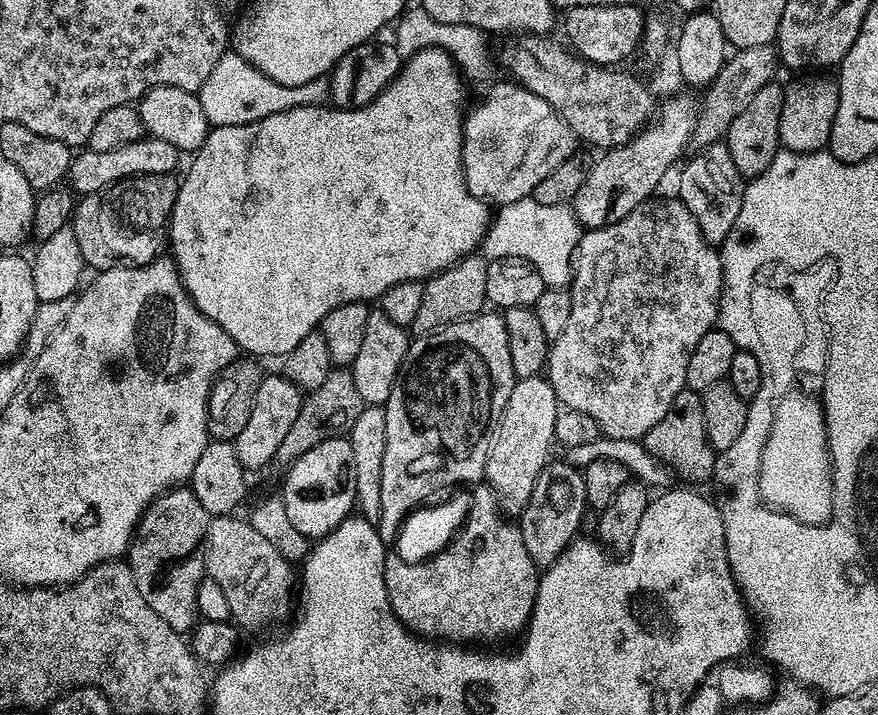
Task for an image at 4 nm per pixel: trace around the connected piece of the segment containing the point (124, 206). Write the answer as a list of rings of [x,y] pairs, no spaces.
[[[146,174],[145,176],[131,176],[128,180],[119,180],[118,183],[112,184],[108,188],[98,190],[89,196],[80,196],[76,205],[75,212],[72,213],[72,223],[70,227],[74,230],[74,238],[78,238],[78,250],[82,250],[82,258],[85,265],[92,270],[103,270],[113,267],[114,260],[112,260],[112,252],[116,256],[140,256],[136,258],[144,258],[149,255],[148,247],[155,242],[156,239],[161,239],[162,233],[165,231],[166,225],[172,214],[172,207],[176,201],[176,195],[180,189],[180,180],[172,174]]]

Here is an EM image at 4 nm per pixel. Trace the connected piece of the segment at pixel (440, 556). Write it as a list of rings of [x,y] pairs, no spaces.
[[[480,482],[471,489],[472,505],[469,508],[468,516],[453,535],[452,539],[440,552],[434,553],[432,557],[421,564],[411,564],[404,562],[402,558],[395,554],[388,554],[384,557],[384,581],[386,582],[386,594],[392,603],[392,609],[396,617],[403,622],[405,628],[412,629],[413,632],[424,638],[435,638],[440,642],[480,642],[476,640],[504,640],[507,636],[523,633],[528,626],[528,620],[532,617],[534,602],[538,594],[541,573],[538,571],[536,563],[530,558],[530,553],[526,550],[526,542],[522,542],[519,523],[513,522],[505,517],[500,511],[500,503],[494,494],[494,490],[486,482]]]

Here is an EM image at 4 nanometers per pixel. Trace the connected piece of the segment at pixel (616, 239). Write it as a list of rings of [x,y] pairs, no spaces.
[[[649,198],[639,204],[626,218],[614,222],[610,226],[587,229],[581,235],[576,254],[572,257],[572,282],[570,291],[570,318],[562,334],[558,334],[556,340],[551,341],[548,349],[548,362],[546,365],[546,378],[554,390],[557,401],[563,407],[570,410],[579,410],[589,418],[598,422],[601,433],[608,438],[630,438],[643,441],[644,436],[670,410],[670,402],[678,398],[678,394],[686,386],[686,366],[690,362],[690,354],[694,354],[694,346],[702,338],[702,334],[713,331],[717,327],[720,314],[720,295],[724,289],[724,271],[720,261],[719,251],[713,245],[706,242],[706,238],[700,233],[698,222],[690,210],[678,198],[672,200],[656,200]]]

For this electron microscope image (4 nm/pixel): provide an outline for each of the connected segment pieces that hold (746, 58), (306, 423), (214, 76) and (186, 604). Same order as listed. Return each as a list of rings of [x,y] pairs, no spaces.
[[[767,44],[766,46],[750,46],[749,48],[741,48],[739,50],[733,51],[731,55],[729,55],[728,59],[725,60],[724,65],[722,66],[722,70],[718,74],[718,78],[714,78],[712,80],[712,83],[707,85],[705,92],[708,93],[706,93],[704,96],[704,104],[702,100],[702,105],[699,107],[699,110],[696,113],[696,125],[694,126],[694,130],[692,131],[692,139],[690,141],[691,147],[693,149],[699,150],[702,148],[709,148],[709,146],[711,146],[712,144],[721,143],[721,141],[723,141],[725,137],[727,137],[730,126],[734,122],[734,118],[738,118],[738,114],[742,114],[742,110],[746,110],[746,106],[750,102],[750,98],[754,98],[754,94],[758,94],[758,90],[762,90],[762,86],[773,83],[773,81],[777,79],[776,66],[778,67],[778,53],[777,49],[773,47],[772,44]]]
[[[344,366],[333,367],[326,382],[322,382],[318,390],[304,396],[304,405],[298,410],[298,418],[294,418],[294,426],[290,426],[286,438],[282,438],[282,446],[278,446],[275,463],[290,466],[298,458],[302,458],[306,450],[314,450],[314,446],[327,440],[347,437],[358,414],[362,414],[365,407],[362,398],[358,398],[358,389],[354,386],[351,371]]]
[[[231,50],[224,52],[222,58],[218,58],[214,70],[210,70],[210,78],[202,82],[198,95],[202,102],[202,110],[206,110],[209,125],[218,128],[258,122],[282,110],[324,104],[329,99],[327,79],[311,80],[293,88],[282,86],[274,82],[274,78],[266,78],[262,70],[258,70],[253,64],[246,62],[246,58],[242,58],[237,52]]]
[[[191,487],[169,488],[145,508],[126,553],[126,563],[132,570],[138,594],[146,598],[146,606],[150,606],[166,626],[181,634],[191,633],[198,623],[196,599],[200,581],[206,576],[204,536],[209,519],[209,509],[202,506]]]

